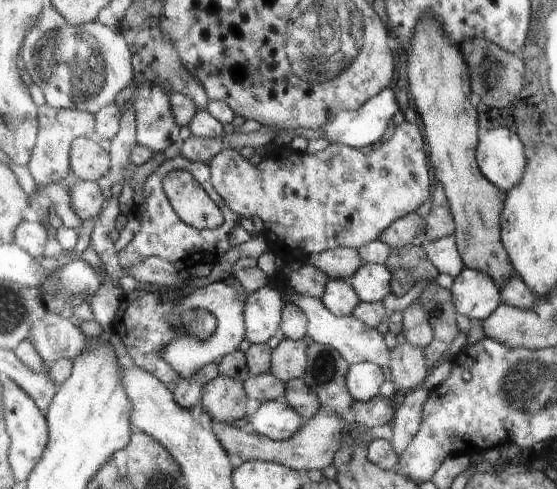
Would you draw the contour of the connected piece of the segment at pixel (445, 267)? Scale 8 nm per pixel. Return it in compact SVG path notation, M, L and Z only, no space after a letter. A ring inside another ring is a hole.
M447 236L429 244L421 245L428 260L436 266L439 274L448 274L455 279L464 271L463 258L460 257L459 247L455 236Z

